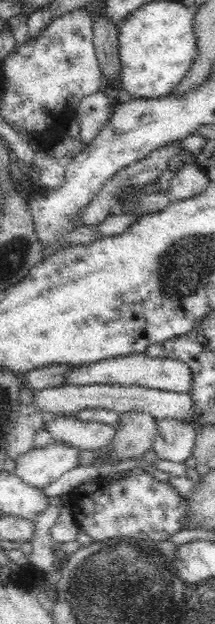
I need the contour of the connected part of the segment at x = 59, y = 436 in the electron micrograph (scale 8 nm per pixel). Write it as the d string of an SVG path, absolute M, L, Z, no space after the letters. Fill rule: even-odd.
M67 416L60 419L50 418L46 426L53 443L68 444L88 451L109 446L121 427L120 422L110 424L80 421Z

